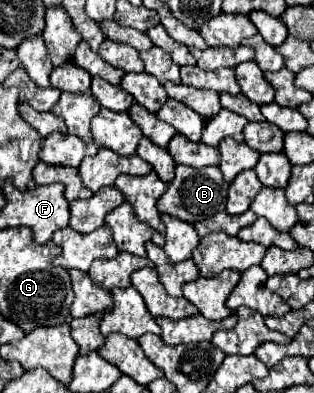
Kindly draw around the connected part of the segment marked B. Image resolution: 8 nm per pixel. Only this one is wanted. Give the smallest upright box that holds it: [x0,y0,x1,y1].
[157,164,229,224]

